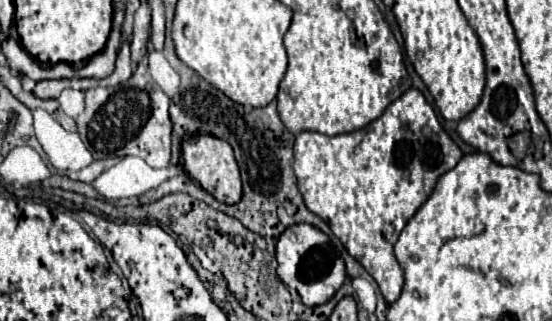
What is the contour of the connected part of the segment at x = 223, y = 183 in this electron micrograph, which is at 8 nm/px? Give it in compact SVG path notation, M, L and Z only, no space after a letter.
M200 134L194 138L184 138L182 142L182 162L184 170L196 180L208 194L212 194L218 202L234 204L242 198L242 182L240 182L240 170L234 160L232 146L216 136L210 134Z

